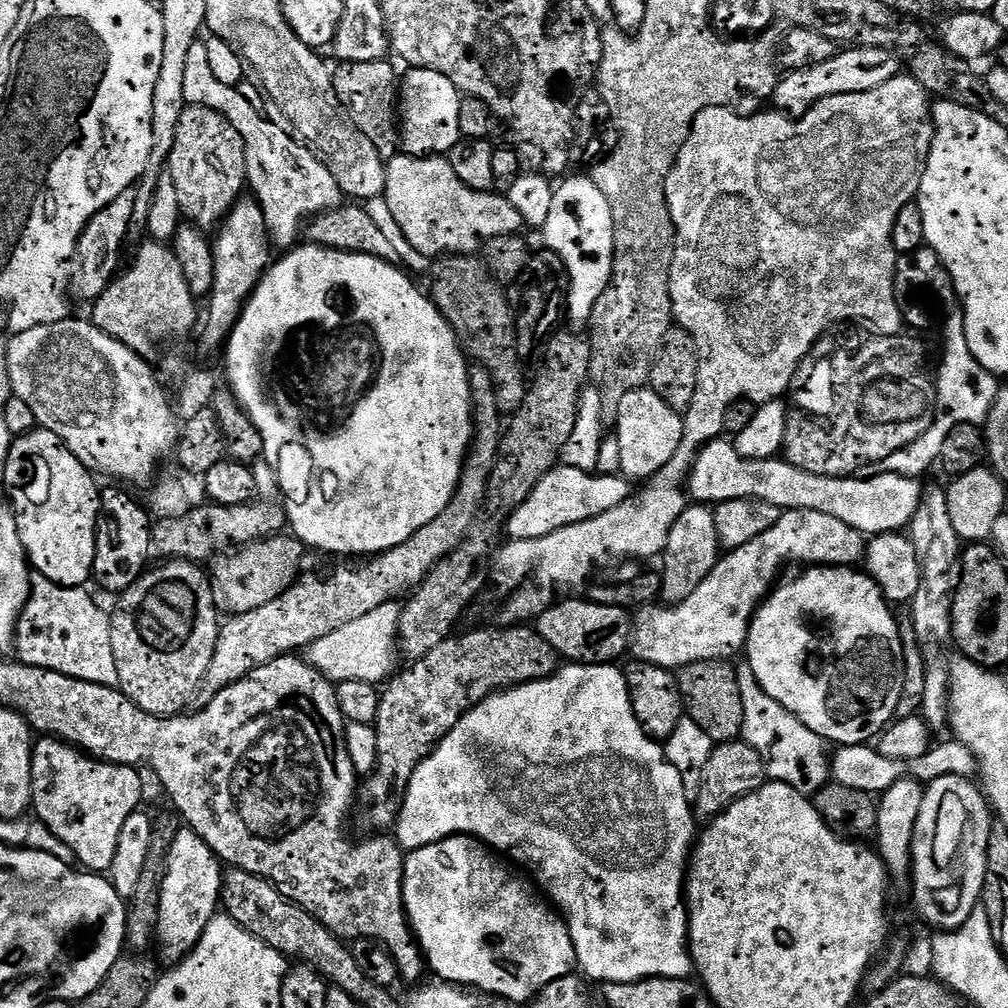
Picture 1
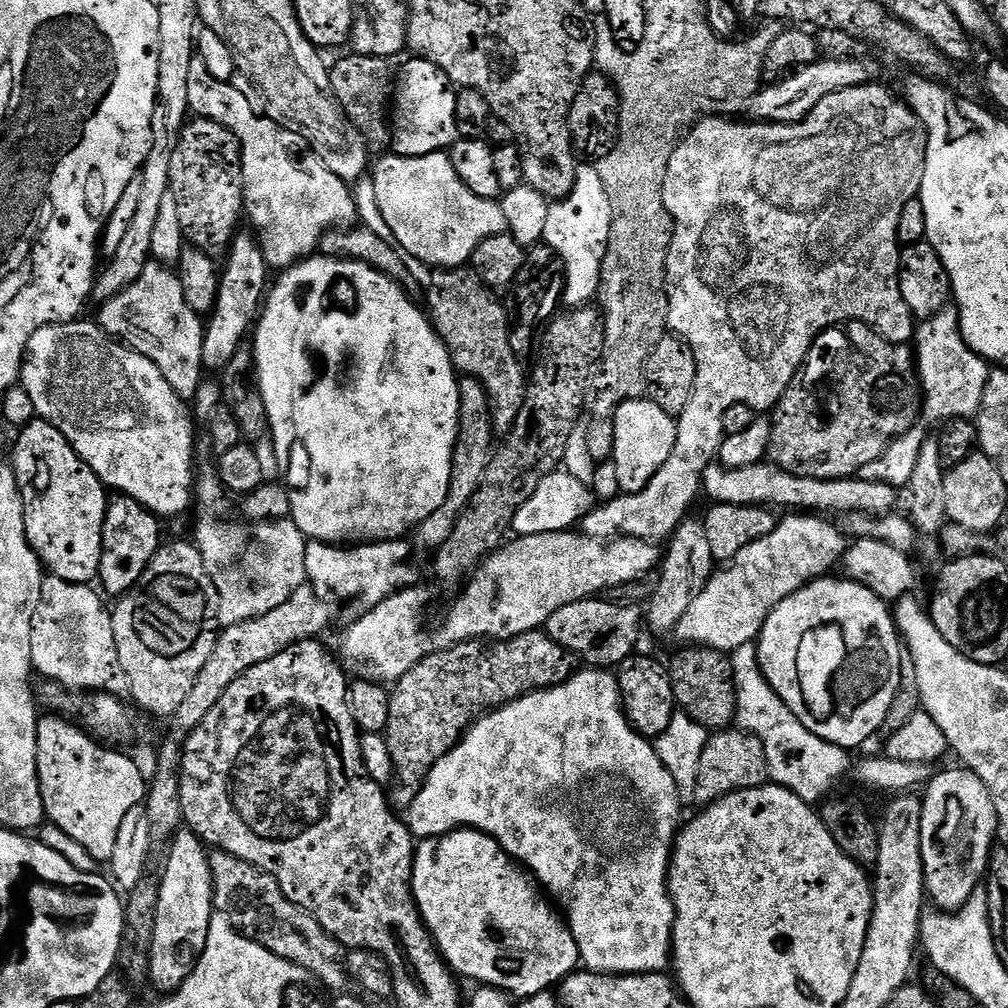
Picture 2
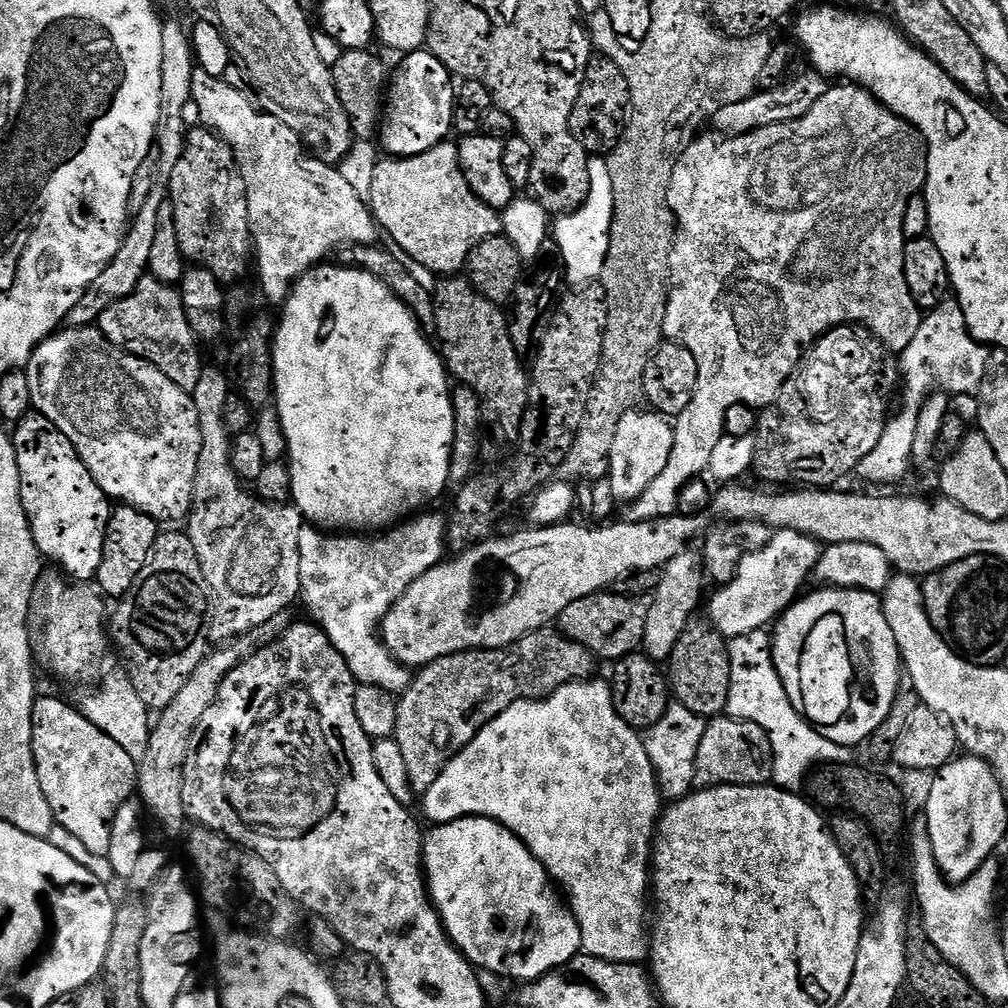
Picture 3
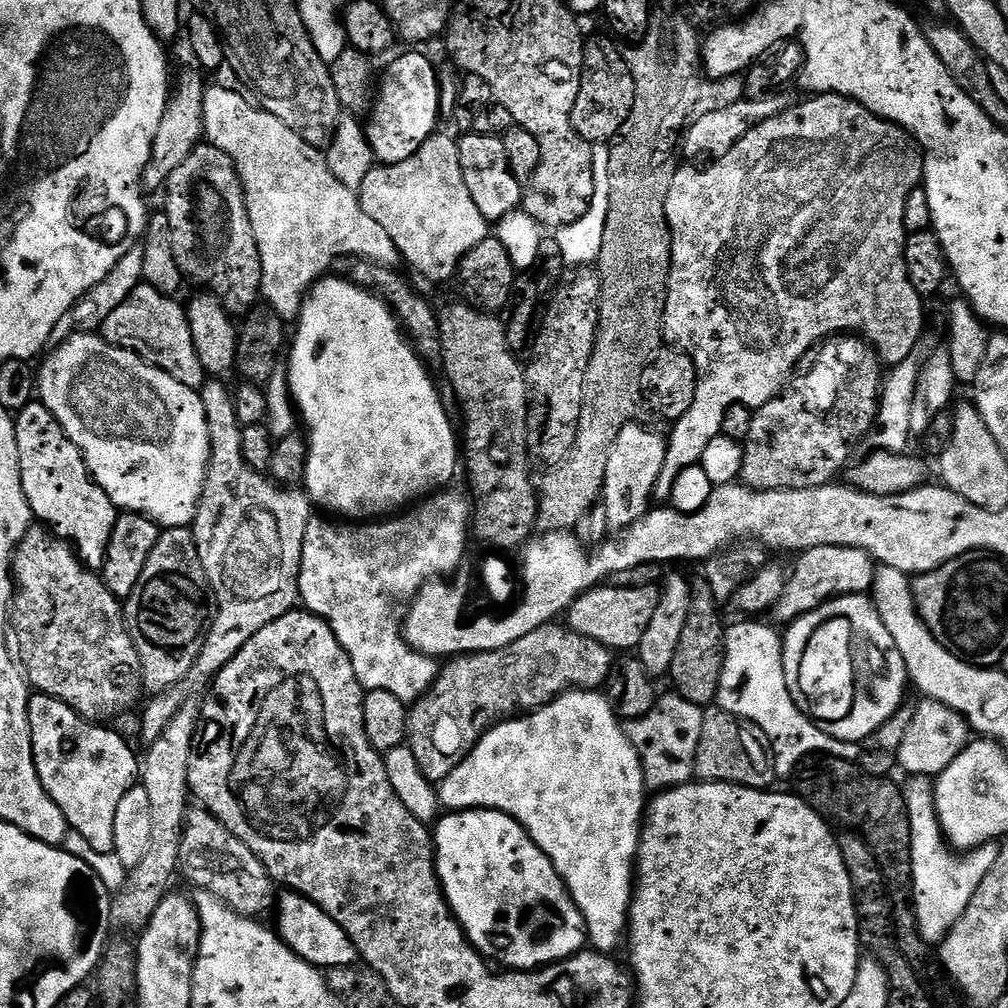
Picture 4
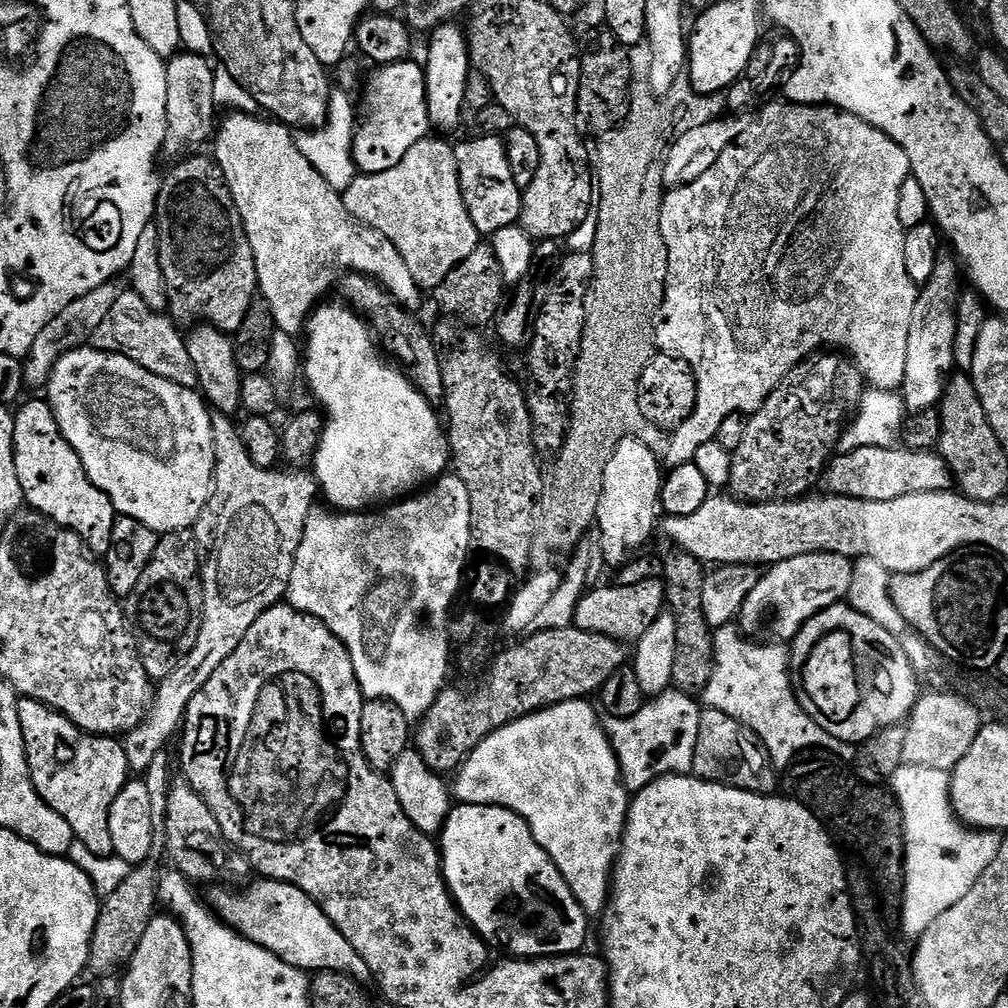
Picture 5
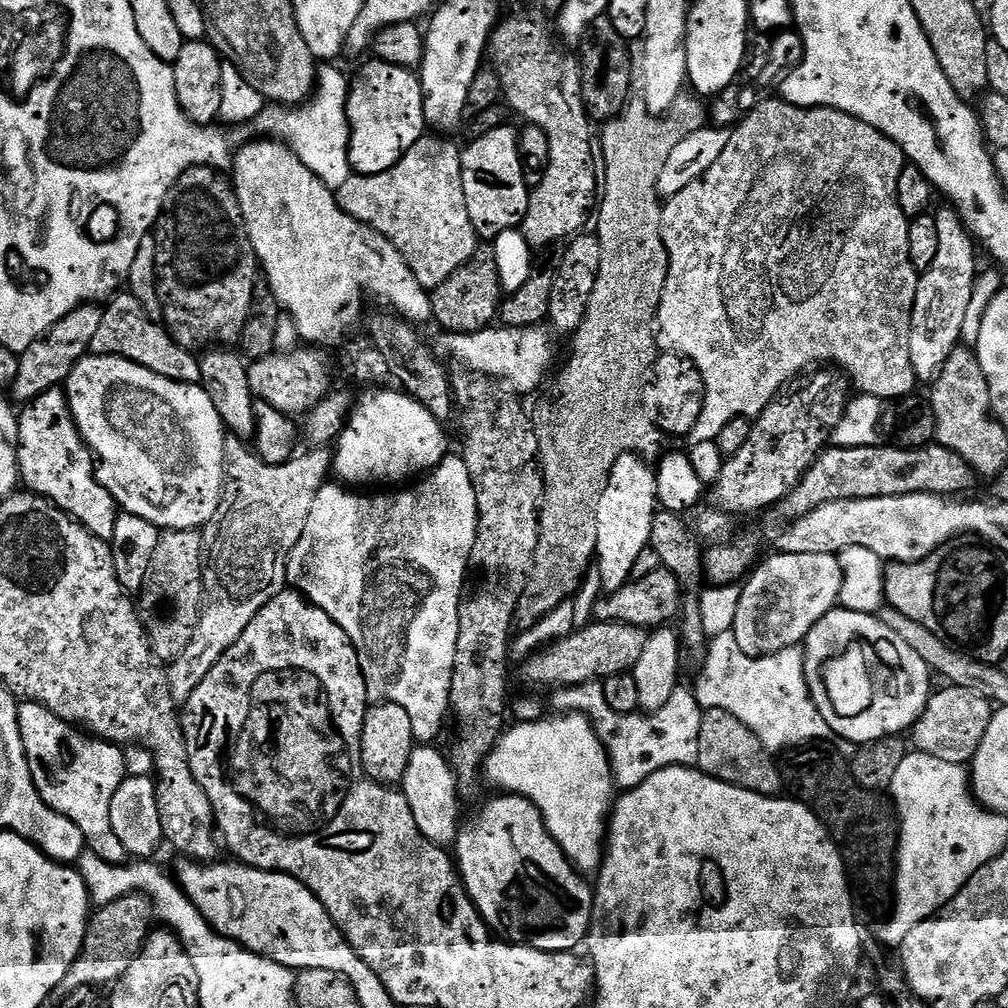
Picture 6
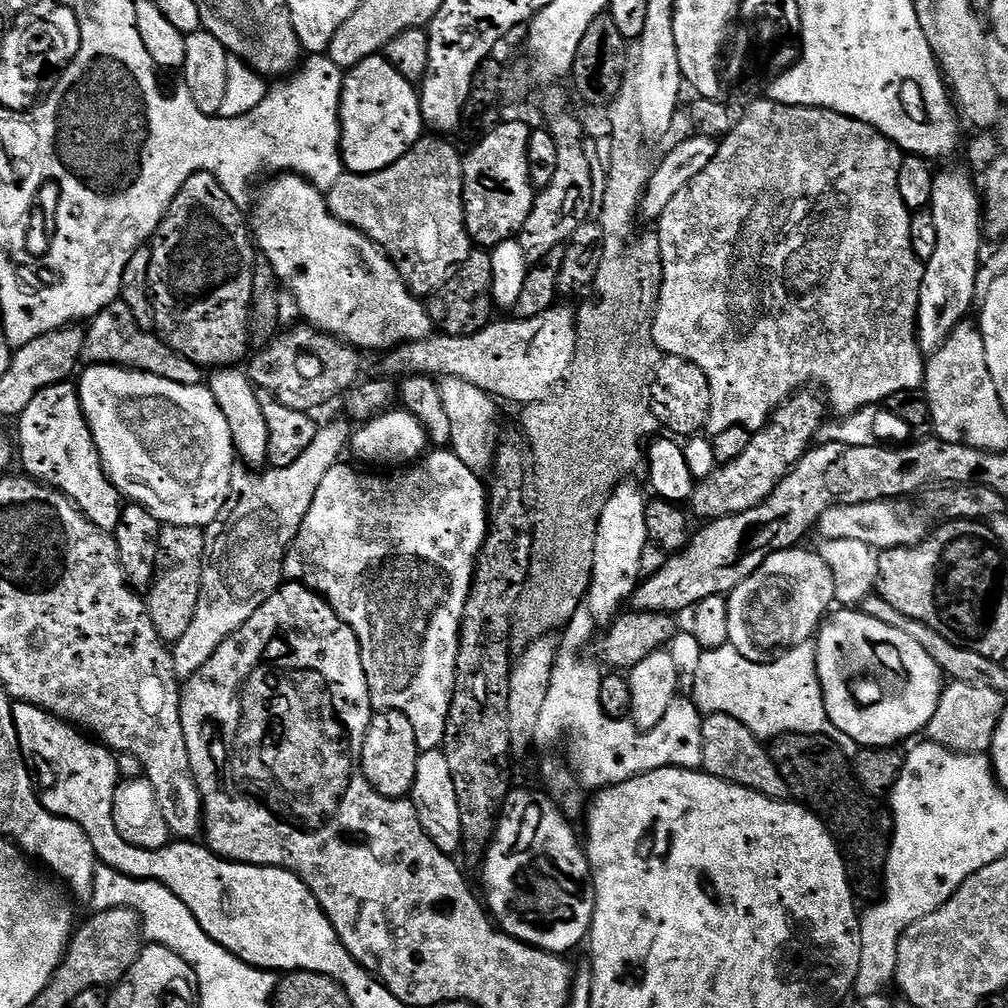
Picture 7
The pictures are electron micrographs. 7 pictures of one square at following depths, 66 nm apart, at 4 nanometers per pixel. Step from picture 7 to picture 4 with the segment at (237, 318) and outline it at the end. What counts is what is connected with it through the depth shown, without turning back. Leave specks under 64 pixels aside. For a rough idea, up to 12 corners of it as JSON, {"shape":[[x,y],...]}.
{"shape":[[201,142],[170,174],[180,273],[233,317],[262,296],[235,162]]}

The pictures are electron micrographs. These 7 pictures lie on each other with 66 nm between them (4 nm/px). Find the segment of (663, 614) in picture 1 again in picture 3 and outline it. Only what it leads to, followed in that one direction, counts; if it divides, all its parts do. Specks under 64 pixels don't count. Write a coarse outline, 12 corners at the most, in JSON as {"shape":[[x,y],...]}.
{"shape":[[776,530],[715,589],[725,638],[767,629],[805,591],[822,544]]}

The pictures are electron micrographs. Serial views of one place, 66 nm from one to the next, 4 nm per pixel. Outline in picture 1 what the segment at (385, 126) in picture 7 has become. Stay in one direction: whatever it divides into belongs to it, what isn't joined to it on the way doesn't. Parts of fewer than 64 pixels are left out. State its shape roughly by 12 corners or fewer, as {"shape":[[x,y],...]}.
{"shape":[[409,67],[398,123],[409,156],[462,139],[462,94],[438,70]]}

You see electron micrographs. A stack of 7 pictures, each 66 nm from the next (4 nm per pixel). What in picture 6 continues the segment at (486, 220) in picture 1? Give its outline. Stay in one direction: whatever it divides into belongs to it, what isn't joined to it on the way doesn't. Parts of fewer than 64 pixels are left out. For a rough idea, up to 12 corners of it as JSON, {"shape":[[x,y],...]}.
{"shape":[[425,134],[341,210],[429,290],[478,247],[461,149]]}

